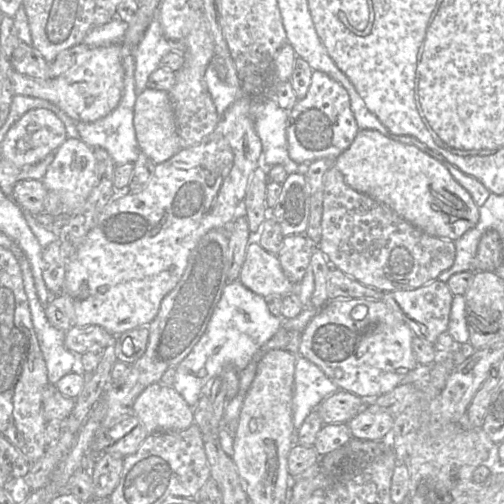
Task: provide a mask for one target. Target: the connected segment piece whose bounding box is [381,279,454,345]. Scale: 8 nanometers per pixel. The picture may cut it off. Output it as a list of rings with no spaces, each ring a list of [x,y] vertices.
[[[436,279],[413,290],[384,292],[381,300],[407,324],[414,337],[434,345],[438,336],[447,332],[453,297],[447,283]]]

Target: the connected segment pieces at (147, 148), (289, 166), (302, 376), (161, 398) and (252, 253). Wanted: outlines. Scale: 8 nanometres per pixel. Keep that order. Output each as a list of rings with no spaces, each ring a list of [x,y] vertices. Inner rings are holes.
[[[145,88],[139,93],[134,106],[133,124],[140,151],[155,165],[169,160],[181,149],[173,104],[168,92]]]
[[[274,99],[251,101],[250,114],[256,134],[262,144],[262,164],[282,165],[287,174],[305,175],[306,164],[292,161],[288,155],[286,126],[288,111],[280,108]]]
[[[297,355],[294,388],[292,398],[292,418],[293,418],[293,443],[297,443],[297,434],[306,417],[318,407],[318,405],[329,395],[335,393],[339,388],[325,375],[325,373],[313,362],[301,355]]]
[[[156,382],[135,400],[133,414],[150,433],[179,432],[194,424],[193,408],[174,389]]]
[[[256,241],[248,244],[239,280],[245,287],[263,297],[296,293],[298,286],[288,280],[277,255],[267,252]]]

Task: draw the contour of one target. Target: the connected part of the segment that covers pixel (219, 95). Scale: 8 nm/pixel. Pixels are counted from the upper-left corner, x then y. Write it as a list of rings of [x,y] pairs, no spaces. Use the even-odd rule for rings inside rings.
[[[225,58],[224,61],[228,68],[225,81],[218,78],[216,66],[211,65],[211,61],[204,73],[207,90],[220,116],[236,99],[244,95],[232,58]]]

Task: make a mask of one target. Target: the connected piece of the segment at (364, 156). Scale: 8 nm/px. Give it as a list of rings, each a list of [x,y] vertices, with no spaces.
[[[358,130],[351,145],[334,160],[334,166],[352,189],[384,204],[430,236],[454,242],[479,221],[479,207],[443,165],[417,147],[389,139],[376,130]]]

